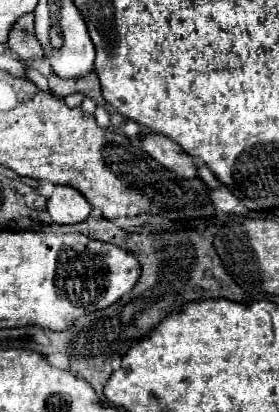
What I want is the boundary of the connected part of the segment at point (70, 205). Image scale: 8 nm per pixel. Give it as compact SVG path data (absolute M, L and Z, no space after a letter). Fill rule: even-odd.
M55 186L51 198L47 200L47 212L57 224L73 224L89 216L91 204L81 192L73 190L73 186Z

